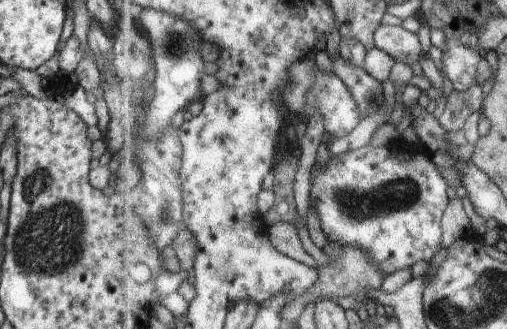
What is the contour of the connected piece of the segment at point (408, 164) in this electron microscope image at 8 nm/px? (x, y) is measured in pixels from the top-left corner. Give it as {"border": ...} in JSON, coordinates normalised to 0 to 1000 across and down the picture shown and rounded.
{"border":[[[765,441],[746,447],[718,444],[702,456],[675,462],[671,471],[657,471],[639,505],[629,498],[621,502],[613,544],[613,626],[623,638],[623,647],[627,647],[633,690],[651,739],[671,739],[671,745],[682,745],[682,751],[710,751],[710,757],[722,757],[722,763],[730,769],[734,793],[742,799],[742,812],[753,818],[753,824],[761,830],[761,842],[805,812],[813,818],[813,812],[819,809],[821,799],[828,799],[828,793],[844,793],[848,799],[880,751],[876,745],[876,663],[882,650],[884,626],[890,623],[892,611],[892,605],[888,605],[888,581],[884,581],[890,562],[884,556],[884,544],[876,538],[876,526],[868,520],[868,508],[864,508],[854,474],[836,456],[821,477],[815,477],[815,483],[795,486],[793,465],[769,453]]]}

